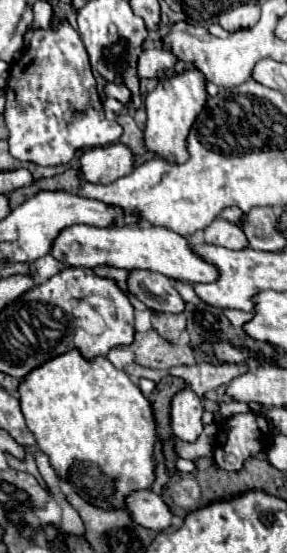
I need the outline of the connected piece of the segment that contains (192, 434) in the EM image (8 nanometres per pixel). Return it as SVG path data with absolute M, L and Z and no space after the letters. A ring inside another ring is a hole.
M184 388L172 400L172 432L184 442L196 442L204 428L202 412L202 398L190 388Z

